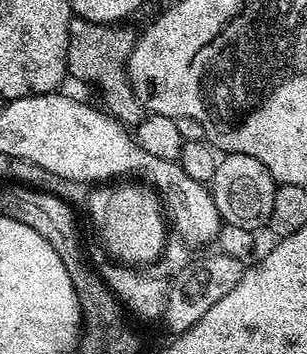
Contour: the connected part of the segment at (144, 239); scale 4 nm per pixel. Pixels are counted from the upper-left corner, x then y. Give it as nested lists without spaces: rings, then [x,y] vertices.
[[[119,181],[114,185],[96,186],[92,191],[95,192],[86,196],[85,204],[91,214],[91,223],[108,253],[116,255],[123,263],[153,262],[167,243],[167,231],[169,235],[165,208],[155,188],[142,181]]]

